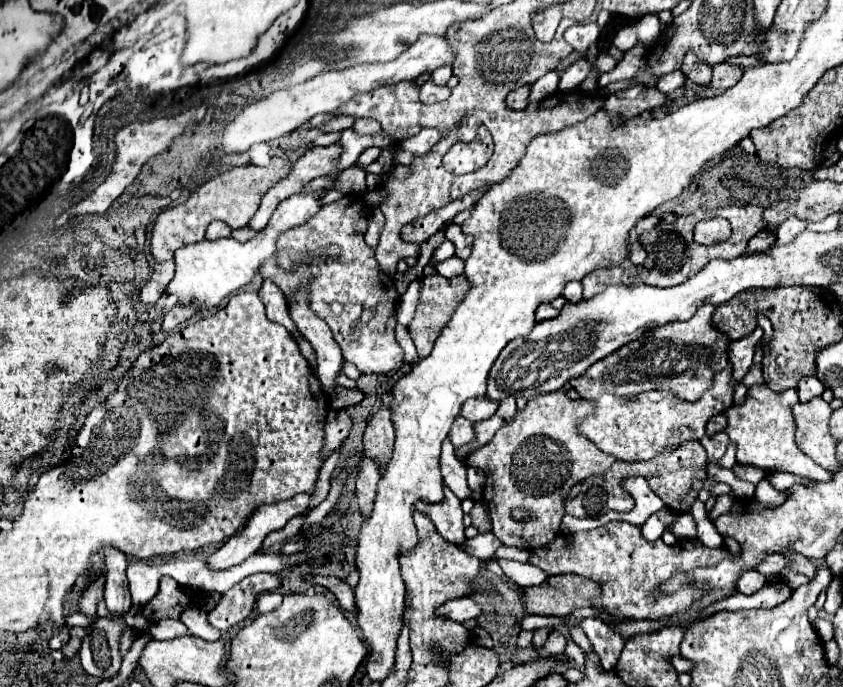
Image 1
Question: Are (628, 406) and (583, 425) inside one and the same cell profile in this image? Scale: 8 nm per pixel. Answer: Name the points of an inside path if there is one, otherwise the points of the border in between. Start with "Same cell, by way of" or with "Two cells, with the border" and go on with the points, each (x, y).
Same cell, by way of (605, 419)

